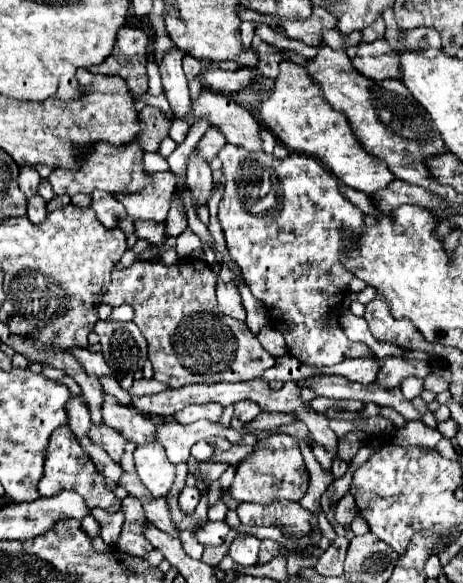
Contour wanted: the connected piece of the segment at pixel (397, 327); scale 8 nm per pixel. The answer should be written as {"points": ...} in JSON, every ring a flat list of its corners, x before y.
{"points":[[373,298,365,308,367,308,365,318,367,318,369,330,377,340,429,354,429,348,433,344,427,344,425,338,421,338,421,332,409,320,395,320,389,314,389,308,385,306,385,302,381,302,381,298]]}

